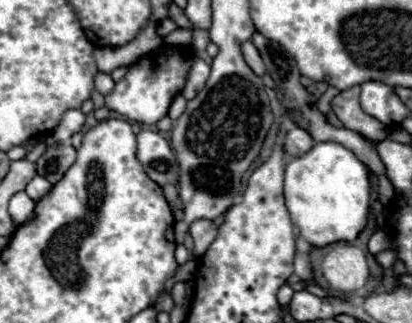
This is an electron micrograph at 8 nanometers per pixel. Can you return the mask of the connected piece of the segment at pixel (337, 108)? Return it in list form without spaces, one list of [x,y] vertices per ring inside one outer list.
[[[358,85],[342,91],[340,95],[336,95],[330,101],[332,111],[336,113],[336,117],[342,121],[342,125],[346,129],[356,131],[370,141],[382,141],[388,135],[388,129],[384,129],[384,125],[380,125],[380,121],[376,121],[374,117],[368,117],[360,109],[358,97],[360,97],[360,87]]]

